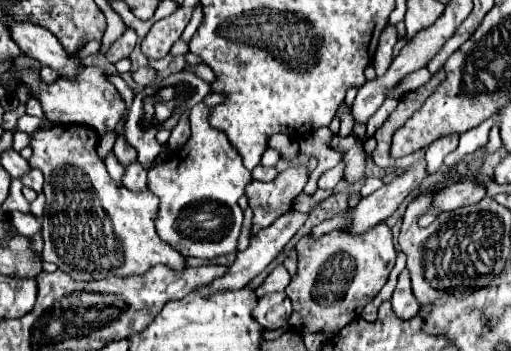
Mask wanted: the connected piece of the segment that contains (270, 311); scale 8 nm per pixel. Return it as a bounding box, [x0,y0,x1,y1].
[252,293,292,329]

